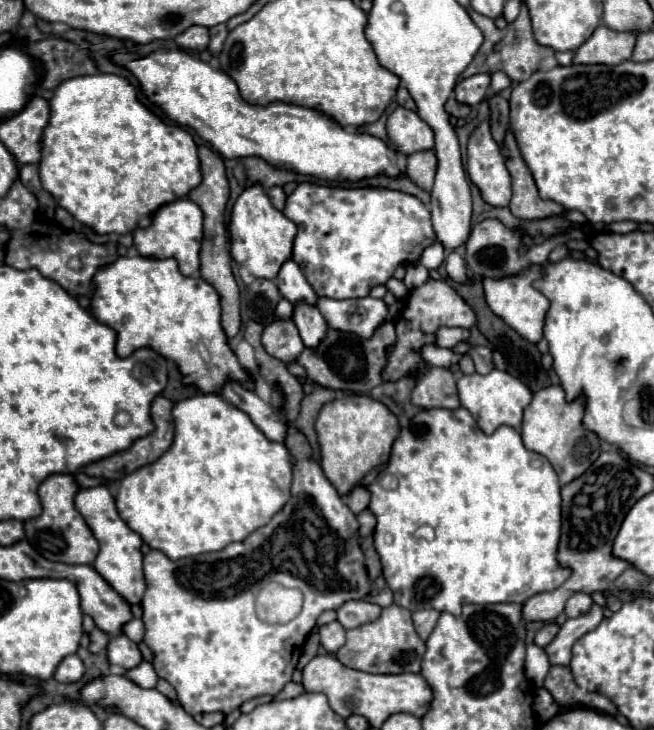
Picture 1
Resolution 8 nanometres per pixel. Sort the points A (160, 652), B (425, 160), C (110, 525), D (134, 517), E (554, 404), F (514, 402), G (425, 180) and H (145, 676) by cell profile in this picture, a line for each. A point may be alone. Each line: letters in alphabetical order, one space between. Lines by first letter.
A
B G
C
D
E
F
H

